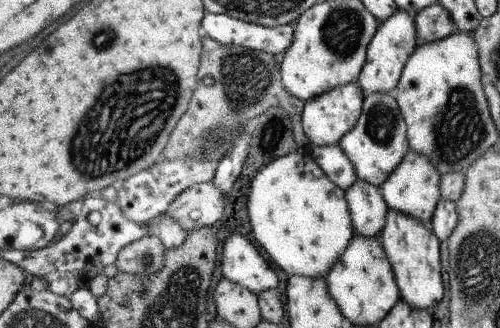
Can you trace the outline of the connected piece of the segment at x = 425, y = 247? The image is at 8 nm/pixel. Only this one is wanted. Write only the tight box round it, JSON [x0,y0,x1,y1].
[379,209,444,311]

